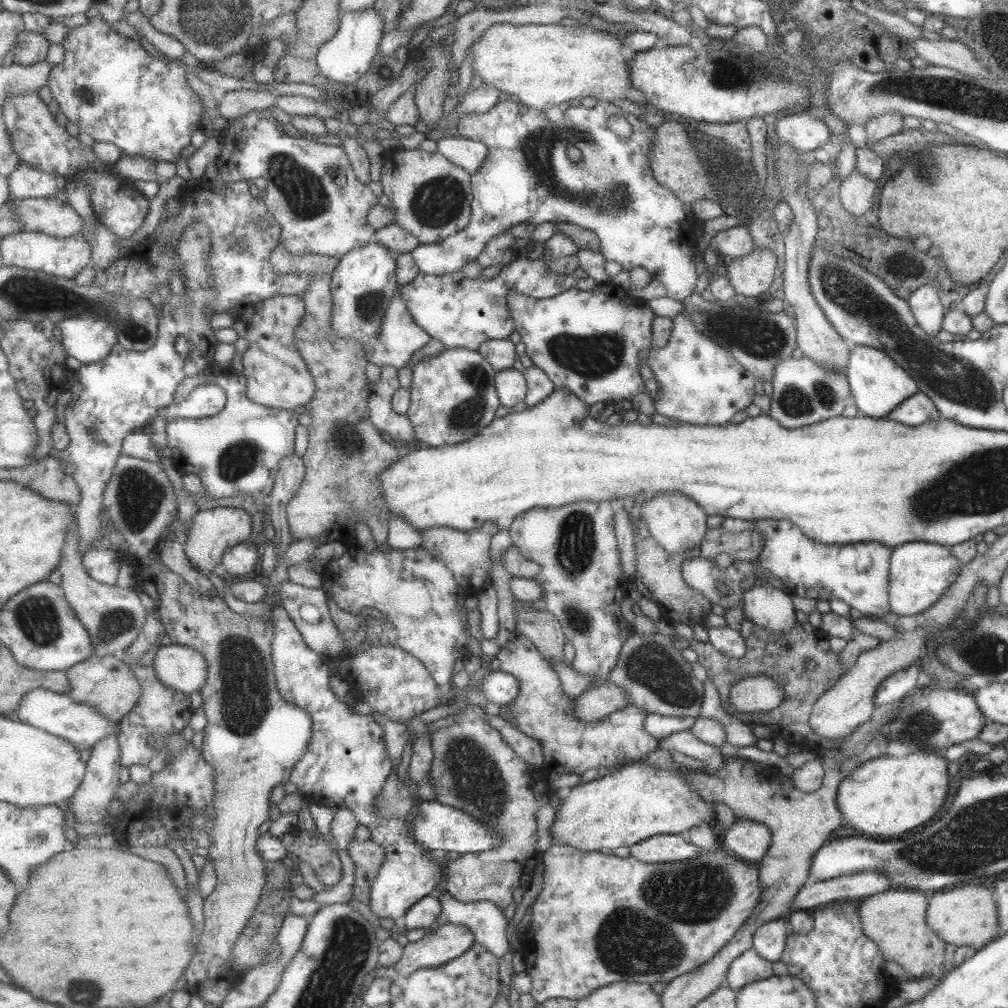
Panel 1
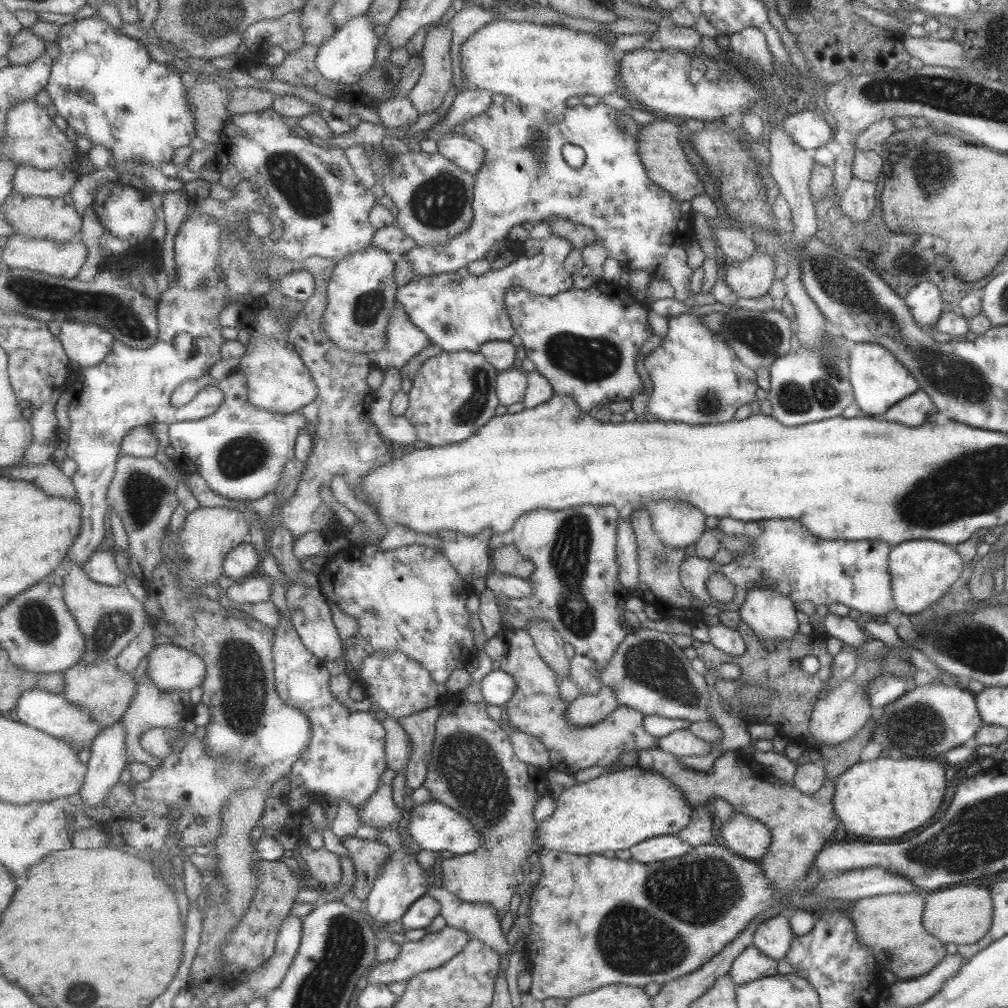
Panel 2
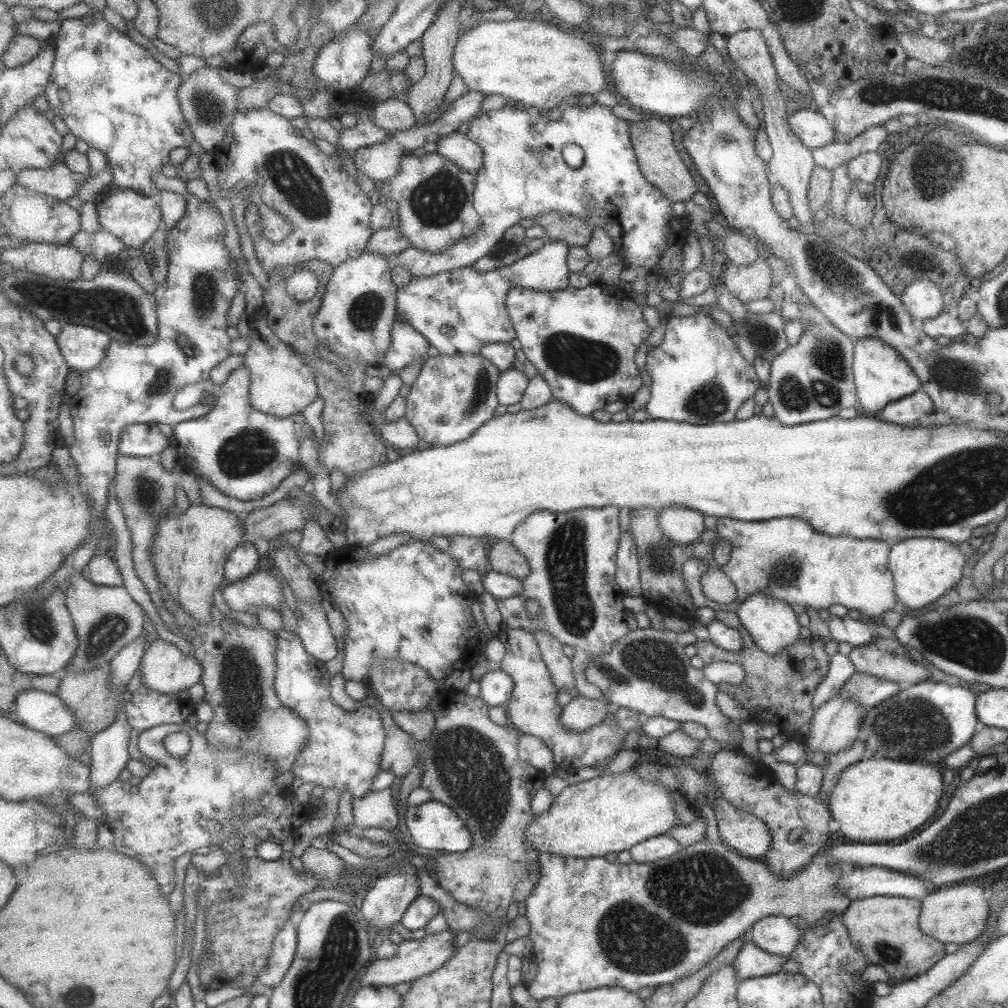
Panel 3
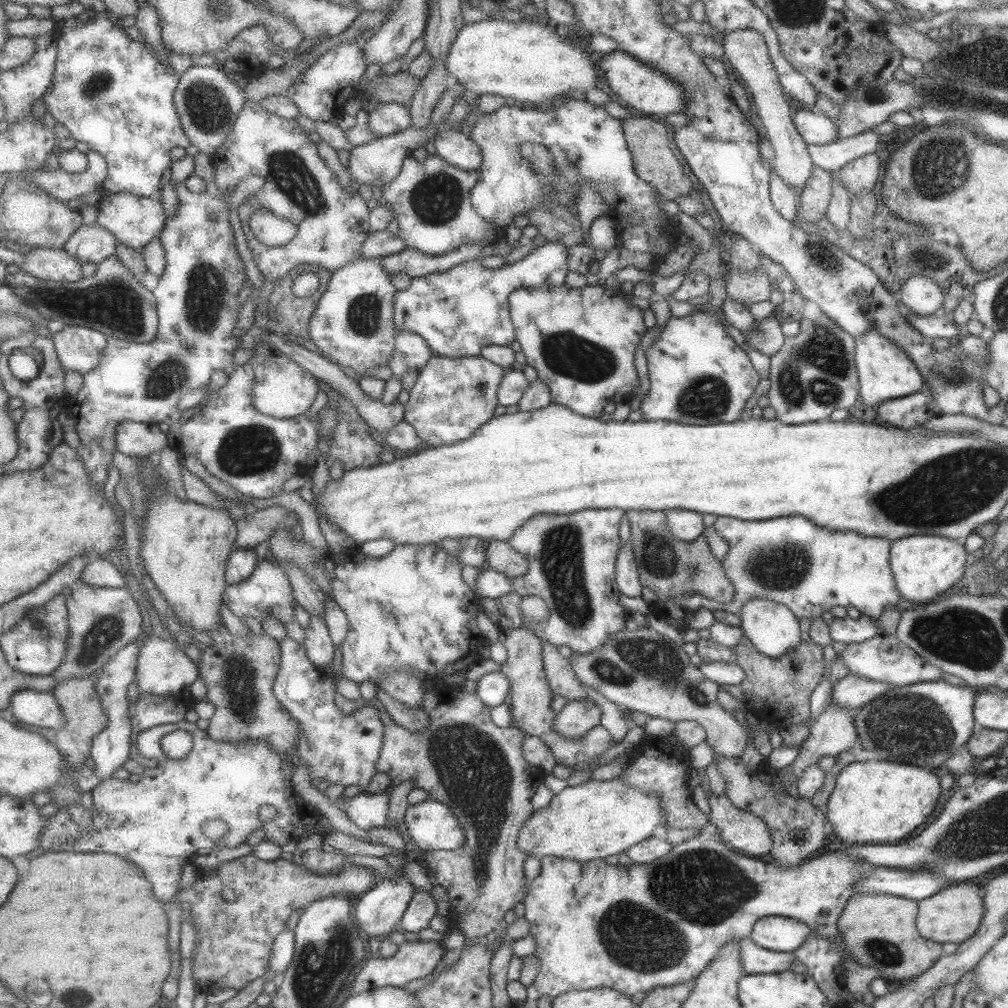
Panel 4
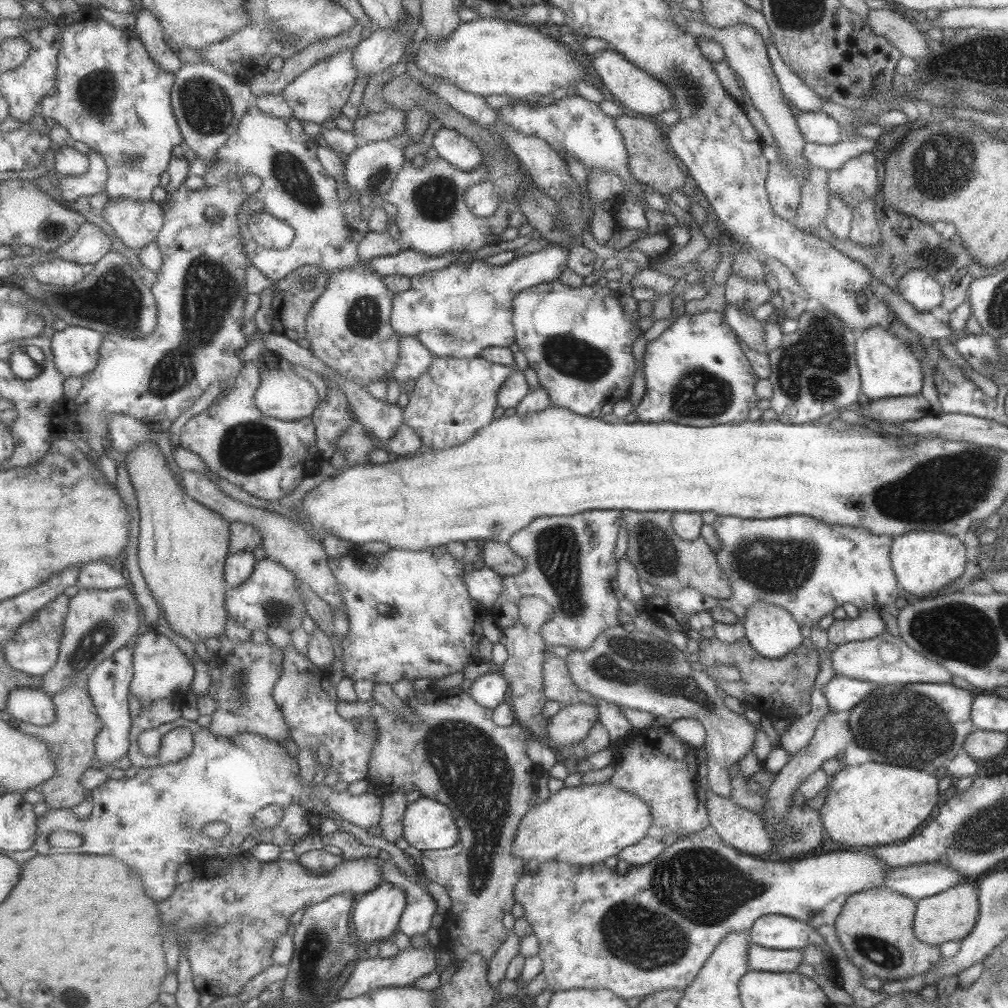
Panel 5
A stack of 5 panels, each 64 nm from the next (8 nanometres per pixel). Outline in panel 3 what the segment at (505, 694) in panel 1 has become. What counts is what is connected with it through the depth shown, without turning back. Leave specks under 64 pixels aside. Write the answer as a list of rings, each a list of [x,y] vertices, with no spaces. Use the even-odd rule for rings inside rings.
[[[500,669],[485,673],[479,680],[480,696],[491,706],[509,704],[515,688],[515,681],[510,674]]]

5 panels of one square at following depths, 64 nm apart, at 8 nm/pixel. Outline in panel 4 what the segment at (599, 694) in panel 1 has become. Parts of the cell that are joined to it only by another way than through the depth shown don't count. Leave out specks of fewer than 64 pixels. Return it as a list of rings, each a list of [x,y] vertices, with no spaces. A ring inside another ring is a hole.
[[[588,698],[568,702],[555,716],[555,731],[565,739],[577,739],[600,725],[600,708]]]

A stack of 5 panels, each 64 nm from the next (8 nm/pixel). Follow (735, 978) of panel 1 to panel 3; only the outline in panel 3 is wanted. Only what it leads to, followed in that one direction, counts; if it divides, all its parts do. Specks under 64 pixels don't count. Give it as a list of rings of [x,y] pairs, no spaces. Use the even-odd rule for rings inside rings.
[[[748,936],[741,943],[733,960],[738,980],[751,977],[775,974],[782,970],[781,966],[787,957],[771,954],[761,950]]]

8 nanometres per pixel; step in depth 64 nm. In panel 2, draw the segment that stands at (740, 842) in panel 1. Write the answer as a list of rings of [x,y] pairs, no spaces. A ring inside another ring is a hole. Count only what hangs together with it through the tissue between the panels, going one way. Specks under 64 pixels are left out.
[[[733,809],[729,820],[717,823],[724,846],[744,859],[760,859],[771,842],[770,829],[741,811]]]

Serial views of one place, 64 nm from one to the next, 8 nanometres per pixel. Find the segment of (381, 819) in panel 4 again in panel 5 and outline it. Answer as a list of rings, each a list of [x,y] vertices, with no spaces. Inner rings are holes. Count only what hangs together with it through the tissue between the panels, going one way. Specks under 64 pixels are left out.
[[[179,718],[157,729],[146,731],[140,736],[140,747],[145,754],[155,755],[161,747],[163,737],[178,727],[189,728],[194,735],[194,751],[179,762],[170,762],[163,766],[143,767],[134,777],[122,777],[121,779],[108,779],[99,788],[93,790],[94,808],[92,816],[81,819],[70,808],[50,809],[45,815],[38,818],[37,840],[33,846],[38,854],[97,854],[101,856],[114,856],[121,862],[129,865],[143,881],[147,894],[155,900],[169,898],[177,888],[177,875],[183,864],[195,862],[201,858],[207,850],[225,846],[228,849],[238,848],[249,838],[254,837],[257,844],[272,842],[294,845],[305,837],[312,836],[317,832],[321,822],[330,816],[339,816],[353,825],[361,828],[379,825],[382,819],[384,799],[377,792],[367,792],[362,795],[353,794],[348,788],[339,791],[331,785],[314,783],[312,793],[305,792],[299,772],[301,766],[297,757],[291,756],[276,740],[267,738],[261,734],[237,735],[233,737],[217,736],[210,728],[203,728],[201,724],[187,718]],[[268,804],[280,804],[285,809],[284,819],[279,826],[272,830],[254,830],[254,816]],[[211,822],[225,823],[229,831],[221,839],[214,839],[205,834],[205,826]],[[67,830],[75,832],[83,838],[79,847],[53,847],[49,844],[49,834],[53,831]]]

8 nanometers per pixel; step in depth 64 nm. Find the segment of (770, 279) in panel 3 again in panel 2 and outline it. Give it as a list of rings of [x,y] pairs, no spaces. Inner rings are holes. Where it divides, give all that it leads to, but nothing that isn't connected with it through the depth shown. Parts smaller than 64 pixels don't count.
[[[755,252],[743,262],[722,262],[720,277],[738,298],[757,298],[767,294],[775,270],[772,258]]]

